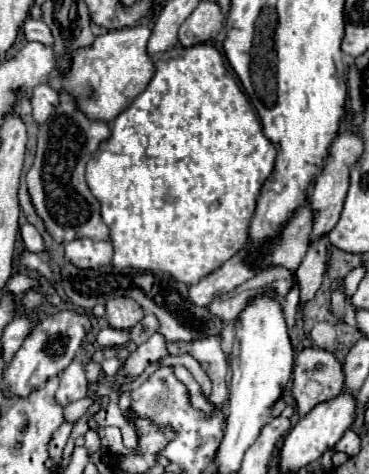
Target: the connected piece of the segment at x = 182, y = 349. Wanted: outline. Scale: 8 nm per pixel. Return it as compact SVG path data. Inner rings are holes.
M208 337L208 339L200 339L200 341L192 341L192 343L168 343L168 351L170 355L182 355L182 353L190 353L194 359L200 361L200 365L204 367L204 371L208 373L208 377L214 383L212 395L210 395L210 403L214 403L216 407L220 407L228 395L226 391L226 357L222 353L220 347L220 337Z

